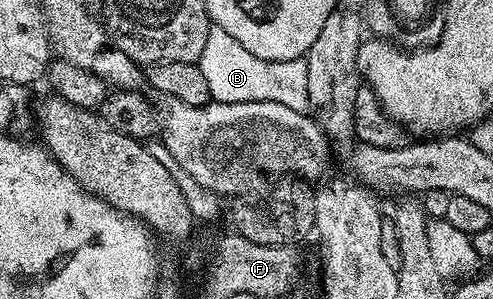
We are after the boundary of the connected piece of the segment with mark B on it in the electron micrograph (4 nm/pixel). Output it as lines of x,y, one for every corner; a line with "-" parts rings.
212,24
209,39
205,39
205,51
201,51
197,62
201,75
205,75
205,83
209,83
211,101
221,103
253,103
268,101
283,103
285,107
293,107
293,111
307,113
309,109
309,87
307,86
306,60
266,61
257,59
250,51
245,51
229,31

